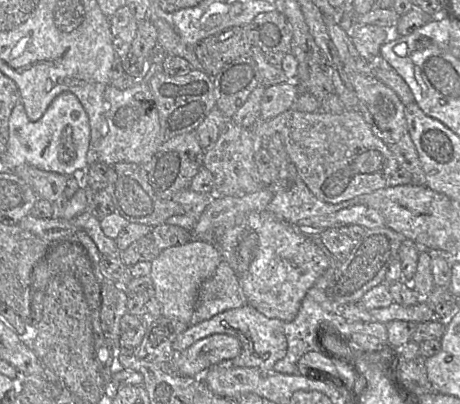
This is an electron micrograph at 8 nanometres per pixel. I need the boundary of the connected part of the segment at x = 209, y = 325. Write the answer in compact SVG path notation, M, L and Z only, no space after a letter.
M246 304L242 307L229 309L214 317L196 324L189 324L174 341L173 349L178 354L195 342L212 334L226 334L237 338L241 344L241 352L233 359L225 360L223 365L234 367L258 368L262 372L272 372L276 362L283 359L287 353L287 339L284 333L285 322L266 317L254 307Z

